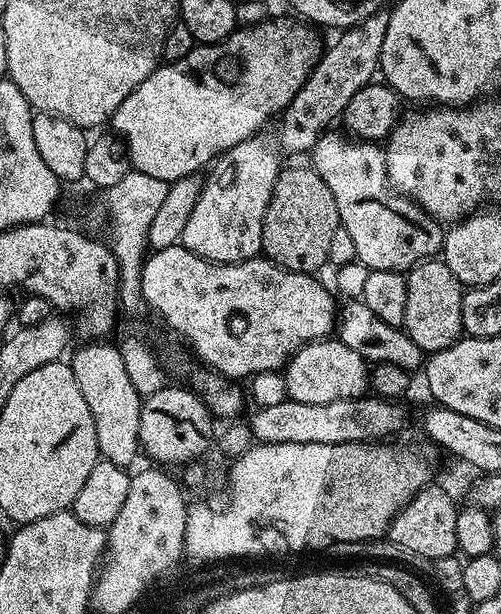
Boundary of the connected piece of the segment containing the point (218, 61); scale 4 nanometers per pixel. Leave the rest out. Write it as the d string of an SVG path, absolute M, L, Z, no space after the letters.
M274 17L267 18L254 26L239 26L224 41L195 45L188 53L188 57L184 57L175 63L162 63L151 75L144 77L144 81L140 81L140 85L136 85L136 89L132 93L128 93L128 97L124 97L124 101L120 101L120 109L116 109L112 120L113 130L118 138L126 144L126 152L130 155L131 168L140 173L148 173L151 177L160 178L169 185L180 177L199 174L207 164L217 159L228 149L232 149L232 145L240 145L240 141L250 139L253 135L259 134L265 128L262 126L270 118L273 120L275 117L281 116L283 109L290 104L292 97L296 97L296 93L304 85L304 81L312 73L312 69L322 58L324 50L324 43L318 40L317 33L319 34L319 32L313 26L301 26L293 27L288 20L274 19Z

